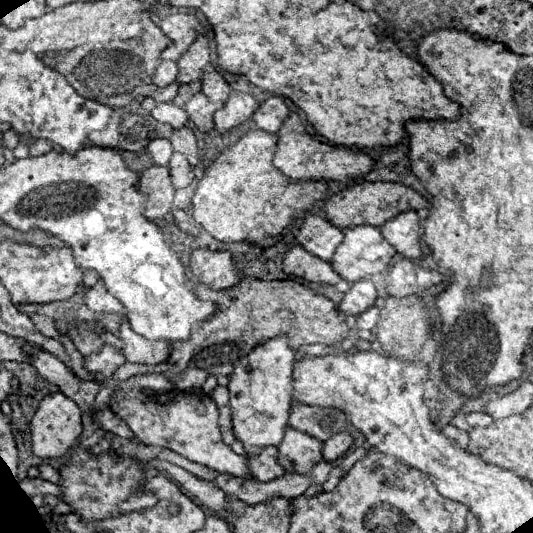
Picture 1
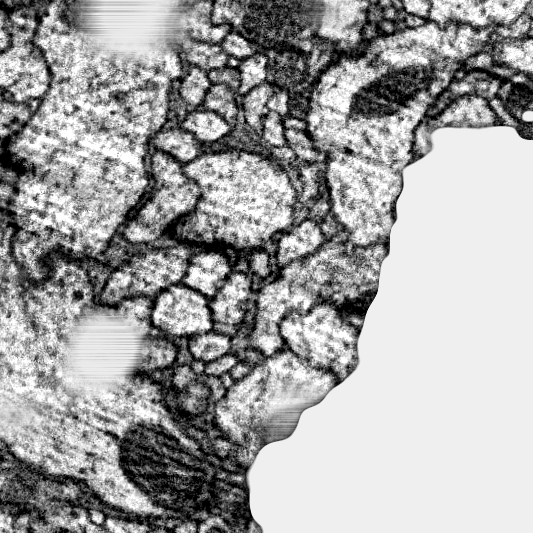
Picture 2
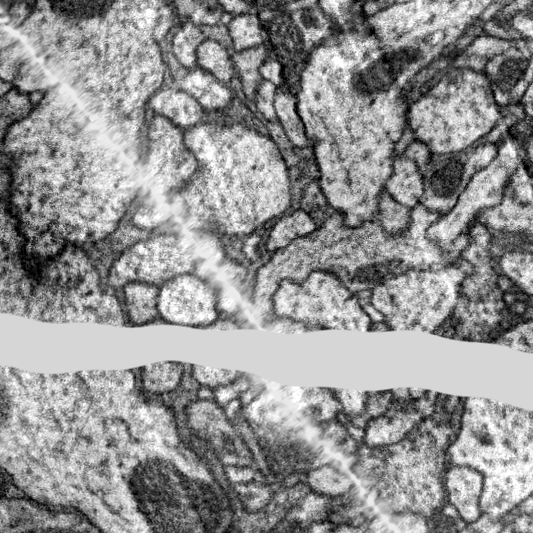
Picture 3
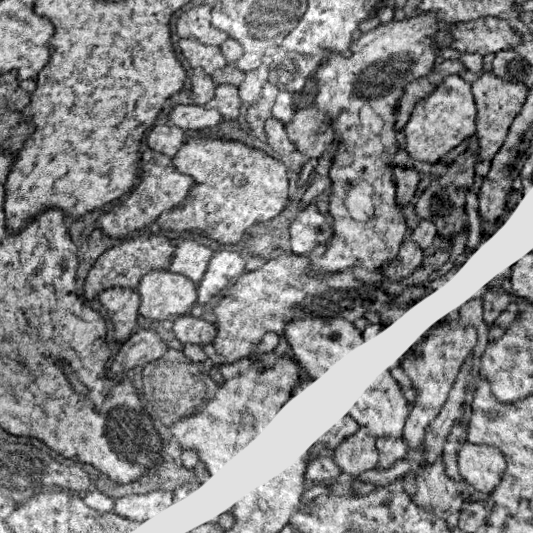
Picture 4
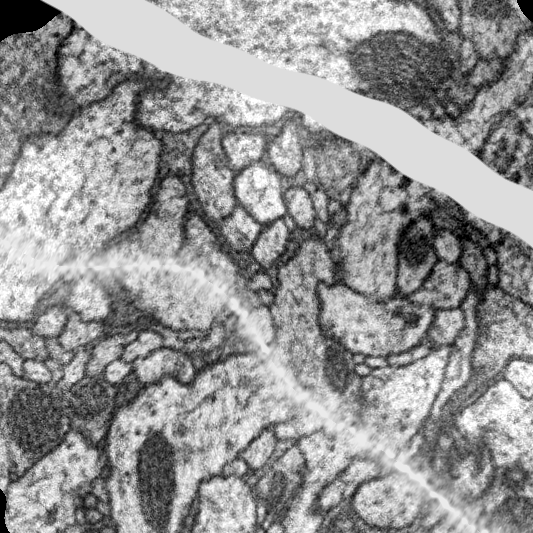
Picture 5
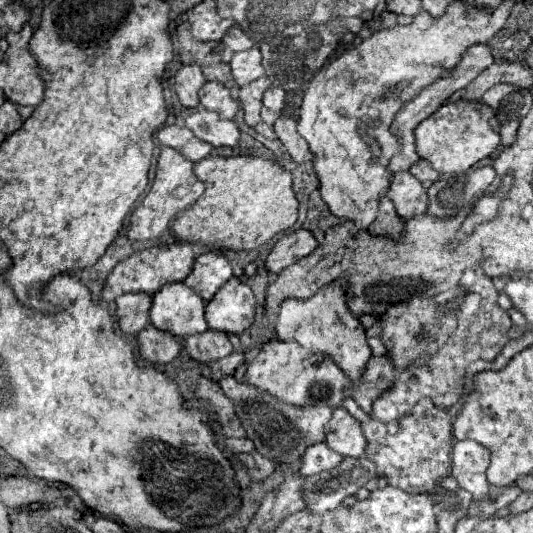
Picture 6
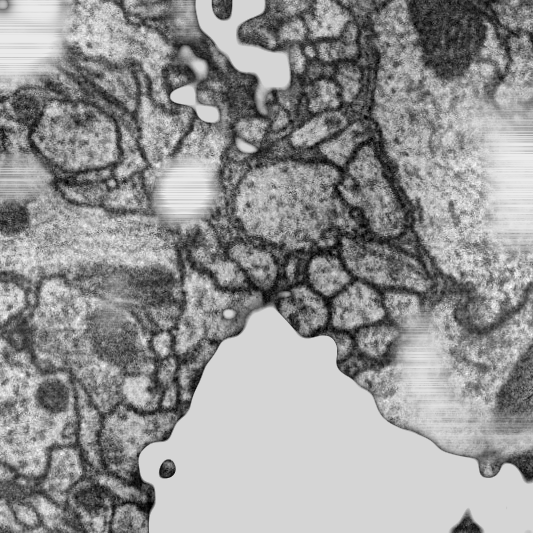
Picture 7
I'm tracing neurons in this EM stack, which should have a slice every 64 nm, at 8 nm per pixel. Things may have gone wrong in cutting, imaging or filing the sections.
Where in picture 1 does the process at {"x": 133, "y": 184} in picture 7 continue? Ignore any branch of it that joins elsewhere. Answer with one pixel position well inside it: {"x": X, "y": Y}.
{"x": 98, "y": 299}

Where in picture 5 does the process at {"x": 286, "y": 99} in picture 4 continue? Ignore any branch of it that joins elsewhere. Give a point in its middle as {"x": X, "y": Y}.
{"x": 117, "y": 372}

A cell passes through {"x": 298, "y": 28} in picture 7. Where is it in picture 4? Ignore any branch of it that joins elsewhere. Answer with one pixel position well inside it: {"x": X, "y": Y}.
{"x": 232, "y": 51}

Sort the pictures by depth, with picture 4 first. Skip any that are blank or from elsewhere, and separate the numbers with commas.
4, 1, 5, 2, 3, 6, 7

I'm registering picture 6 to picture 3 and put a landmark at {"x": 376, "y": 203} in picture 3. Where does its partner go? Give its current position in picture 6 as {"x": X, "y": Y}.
{"x": 381, "y": 216}

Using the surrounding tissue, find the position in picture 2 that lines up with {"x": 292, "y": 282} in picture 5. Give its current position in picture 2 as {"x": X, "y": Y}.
{"x": 272, "y": 302}

